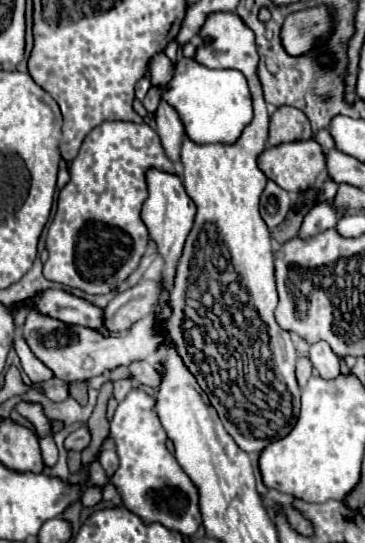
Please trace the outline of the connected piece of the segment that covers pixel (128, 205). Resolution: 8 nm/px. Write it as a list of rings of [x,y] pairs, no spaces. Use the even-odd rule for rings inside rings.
[[[106,121],[86,135],[78,157],[70,163],[70,181],[58,195],[56,217],[48,229],[46,249],[50,255],[44,263],[44,277],[48,281],[80,289],[88,295],[106,295],[138,267],[148,245],[148,231],[142,223],[141,209],[146,199],[146,169],[150,167],[178,173],[176,165],[164,153],[158,133],[150,125]]]

